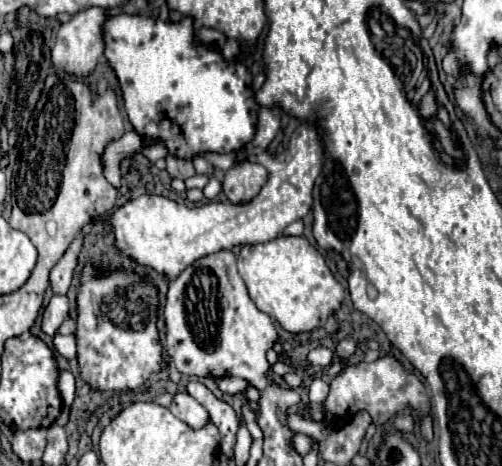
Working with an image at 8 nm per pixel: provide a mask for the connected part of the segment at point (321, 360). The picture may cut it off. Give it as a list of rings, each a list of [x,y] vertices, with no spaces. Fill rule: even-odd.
[[[317,346],[313,348],[309,354],[307,354],[307,362],[311,366],[321,366],[321,368],[327,368],[331,364],[331,360],[335,358],[335,354],[323,346]]]

